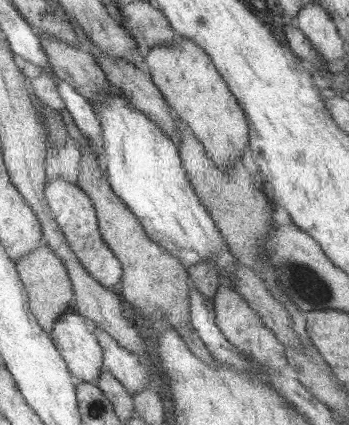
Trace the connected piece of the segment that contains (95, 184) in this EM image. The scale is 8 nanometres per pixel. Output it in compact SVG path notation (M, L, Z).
M64 108L60 110L62 122L66 126L68 136L74 140L78 152L80 152L80 176L78 186L94 200L94 206L98 208L98 224L102 240L108 244L108 248L114 252L114 256L120 260L124 274L122 274L122 288L120 296L130 302L134 308L138 308L138 314L142 314L146 320L150 320L150 314L156 306L162 306L162 320L166 320L178 336L186 342L186 346L192 350L192 354L202 360L204 364L214 364L212 354L206 350L206 344L200 340L198 332L194 330L190 322L190 282L188 282L188 270L160 244L150 240L150 236L144 232L144 226L138 222L138 218L130 212L130 208L114 194L110 188L108 176L104 174L102 160L98 160L98 152L92 150L90 142L86 140L86 134L76 126L70 112Z

